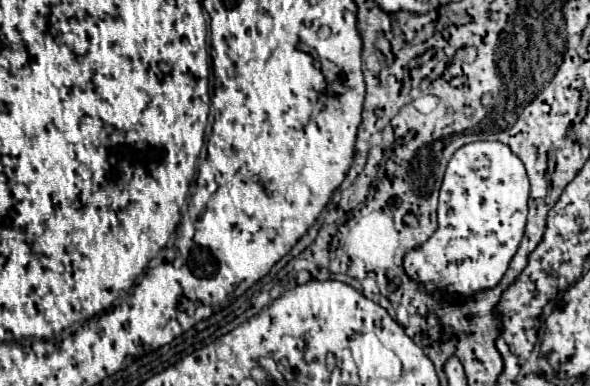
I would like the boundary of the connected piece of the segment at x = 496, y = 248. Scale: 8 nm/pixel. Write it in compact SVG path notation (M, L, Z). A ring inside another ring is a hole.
M476 141L460 147L450 159L444 181L440 187L440 205L438 205L438 231L422 245L414 247L404 255L406 275L420 285L426 293L446 303L468 303L474 295L496 287L512 257L518 251L518 245L524 237L526 215L528 215L528 175L524 163L510 151L508 145L496 141Z

